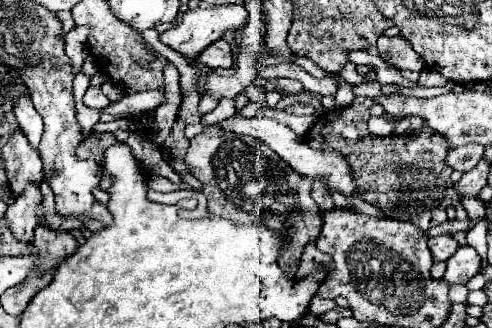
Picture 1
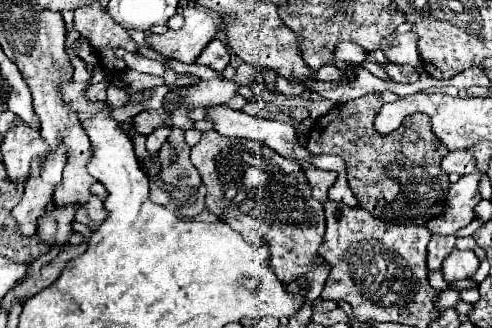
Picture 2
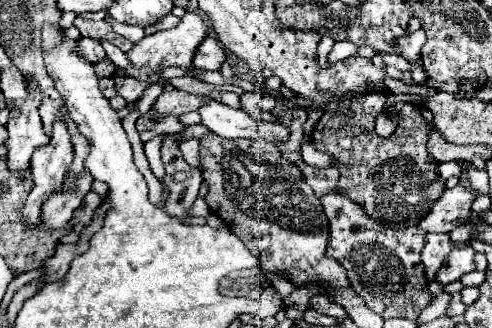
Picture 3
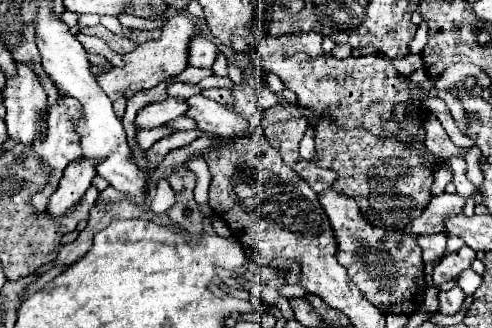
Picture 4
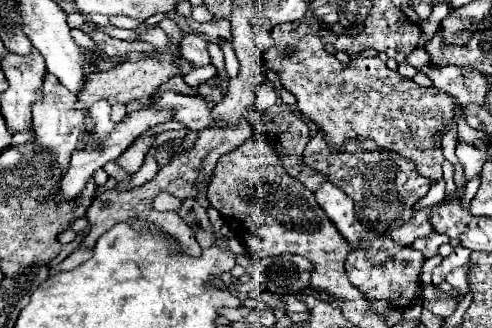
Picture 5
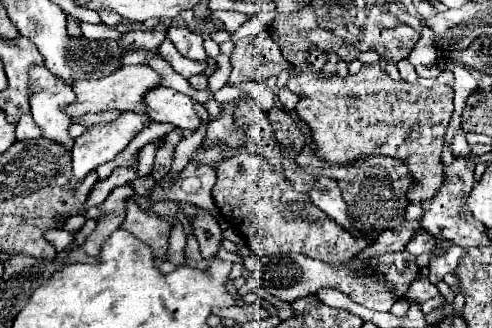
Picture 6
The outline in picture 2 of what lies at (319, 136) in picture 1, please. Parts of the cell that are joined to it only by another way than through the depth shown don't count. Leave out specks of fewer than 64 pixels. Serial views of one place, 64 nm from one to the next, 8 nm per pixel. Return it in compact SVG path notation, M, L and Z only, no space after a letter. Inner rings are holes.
M364 94L356 100L338 104L328 114L318 118L308 134L306 148L314 154L336 154L346 162L348 186L360 200L362 208L366 208L372 216L394 222L394 224L398 222L398 224L426 226L428 220L432 220L438 214L444 214L442 212L444 196L448 196L448 188L450 188L448 174L442 172L442 166L440 166L442 154L438 152L436 143L439 140L432 131L430 118L416 112L416 114L412 114L412 118L406 118L396 132L392 132L388 136L380 136L372 128L372 118L368 118L368 112L364 112L364 110L368 110L368 96L374 96L374 94Z

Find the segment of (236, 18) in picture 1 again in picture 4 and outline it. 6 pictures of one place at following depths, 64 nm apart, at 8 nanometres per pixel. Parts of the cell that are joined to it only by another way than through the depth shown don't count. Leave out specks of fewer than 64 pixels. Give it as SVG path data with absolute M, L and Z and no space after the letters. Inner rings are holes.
M178 14L174 18L170 18L164 28L162 28L162 36L158 40L146 40L142 44L138 44L138 48L130 54L124 56L124 68L112 68L110 72L96 76L98 84L102 86L102 90L106 92L106 96L110 100L122 98L126 86L132 88L134 92L138 90L150 90L156 84L160 84L162 80L170 78L170 76L178 76L186 66L188 66L188 44L190 40L196 36L196 22L192 16L188 14Z

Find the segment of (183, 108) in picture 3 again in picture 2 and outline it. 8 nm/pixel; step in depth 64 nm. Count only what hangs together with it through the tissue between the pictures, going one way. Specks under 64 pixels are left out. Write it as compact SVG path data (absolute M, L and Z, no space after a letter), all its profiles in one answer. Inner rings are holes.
M212 78L212 80L202 80L192 88L180 88L178 94L166 94L164 104L178 100L180 104L190 104L192 108L198 106L216 106L216 104L226 104L230 98L238 94L238 88L242 84L224 80L224 78Z

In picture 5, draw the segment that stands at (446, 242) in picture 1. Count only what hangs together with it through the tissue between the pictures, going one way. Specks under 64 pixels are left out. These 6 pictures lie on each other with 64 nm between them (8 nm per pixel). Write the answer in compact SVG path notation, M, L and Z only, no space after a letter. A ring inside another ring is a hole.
M432 232L430 236L416 240L412 246L414 246L414 248L418 248L426 258L432 258L432 256L436 256L436 254L438 254L438 248L440 248L442 244L446 244L446 242L448 242L448 236L438 234L438 232Z

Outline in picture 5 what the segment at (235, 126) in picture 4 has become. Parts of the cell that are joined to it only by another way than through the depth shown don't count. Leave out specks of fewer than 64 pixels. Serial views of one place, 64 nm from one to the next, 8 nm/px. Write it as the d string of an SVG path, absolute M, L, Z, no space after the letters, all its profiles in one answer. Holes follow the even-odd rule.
M164 92L156 94L158 108L174 108L174 120L180 120L190 130L204 130L204 128L222 128L224 122L214 118L212 108L206 104L200 96L182 96L176 92Z

